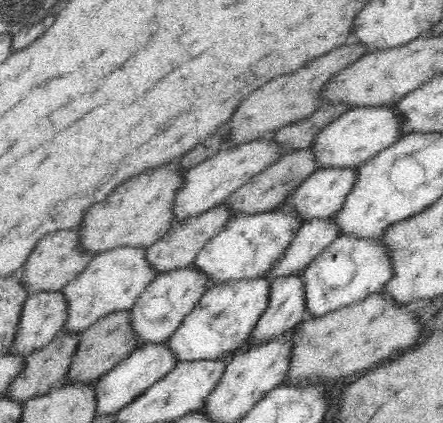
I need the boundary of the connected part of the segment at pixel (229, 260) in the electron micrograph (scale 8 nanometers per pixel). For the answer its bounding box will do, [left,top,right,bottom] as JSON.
[191,208,303,286]

